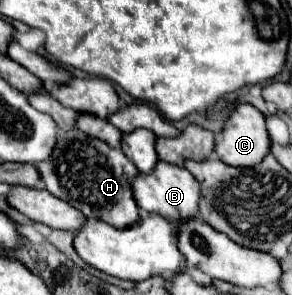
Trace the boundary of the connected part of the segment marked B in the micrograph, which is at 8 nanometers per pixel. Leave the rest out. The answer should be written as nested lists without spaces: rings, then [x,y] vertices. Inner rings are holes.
[[[159,161],[159,167],[155,167],[155,171],[151,171],[151,175],[137,173],[131,189],[133,189],[133,199],[137,201],[139,209],[143,209],[143,211],[157,213],[157,215],[163,215],[163,217],[175,219],[175,221],[199,217],[199,207],[197,207],[199,183],[185,167]]]

